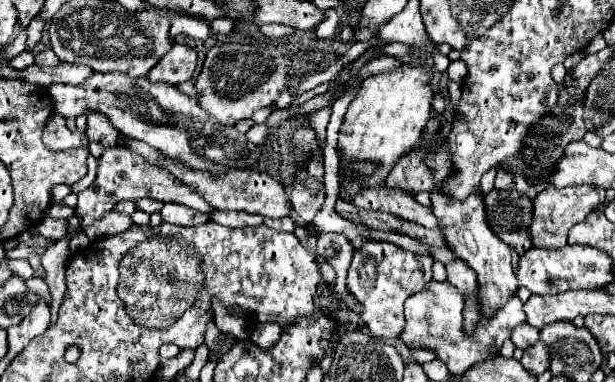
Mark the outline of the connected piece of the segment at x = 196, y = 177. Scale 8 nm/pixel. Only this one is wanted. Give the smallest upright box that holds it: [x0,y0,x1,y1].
[121,135,289,219]

